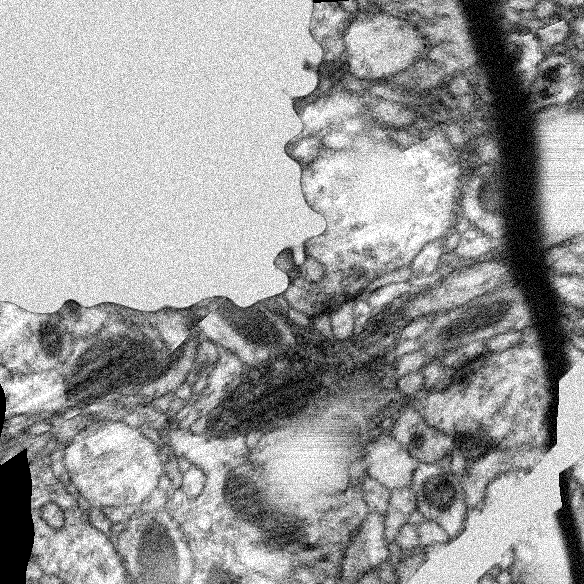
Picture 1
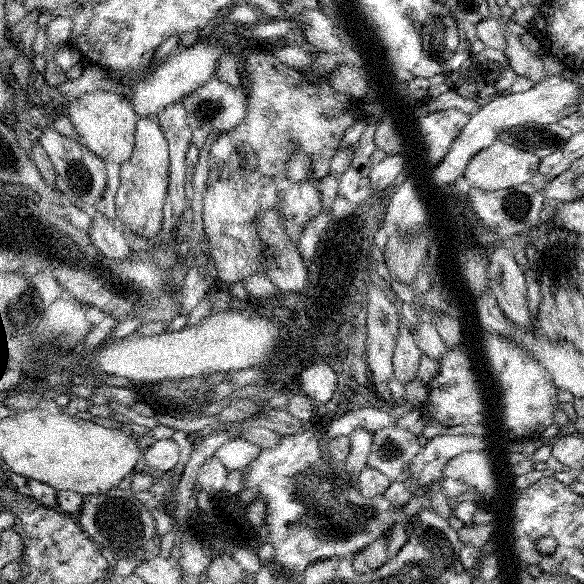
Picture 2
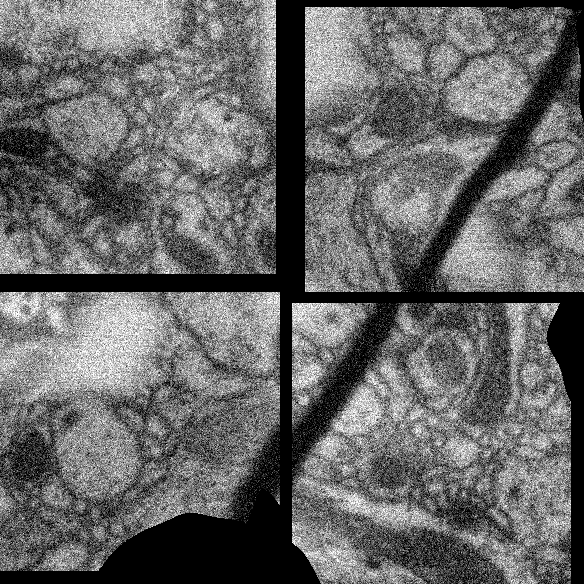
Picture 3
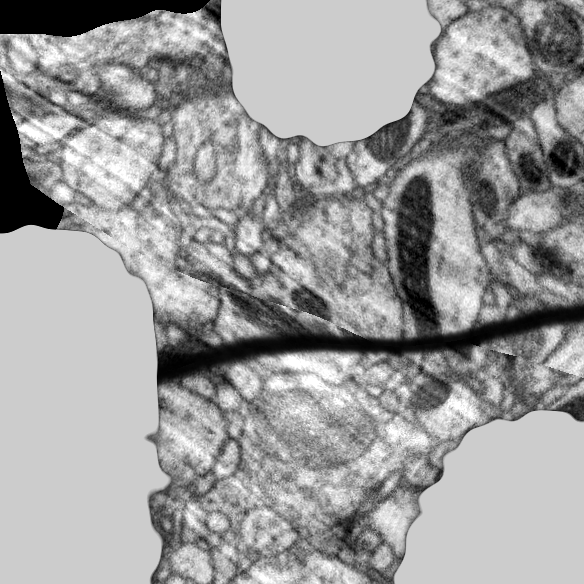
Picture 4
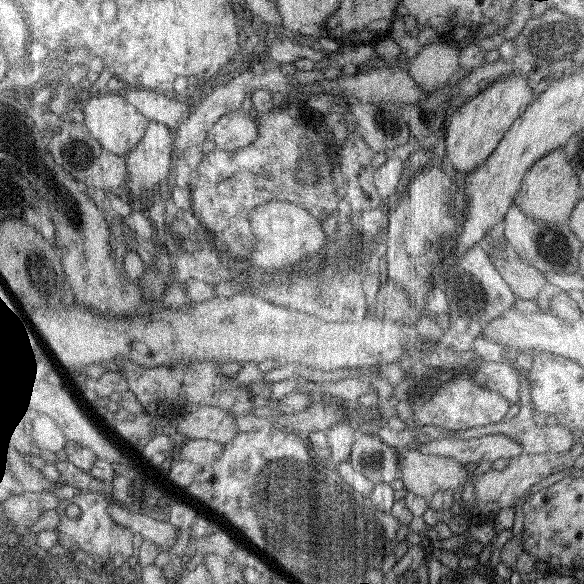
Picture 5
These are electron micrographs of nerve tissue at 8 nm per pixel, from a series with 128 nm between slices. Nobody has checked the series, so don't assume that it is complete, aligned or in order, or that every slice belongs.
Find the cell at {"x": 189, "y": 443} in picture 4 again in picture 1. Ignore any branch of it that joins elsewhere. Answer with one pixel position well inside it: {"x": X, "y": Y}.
{"x": 113, "y": 469}

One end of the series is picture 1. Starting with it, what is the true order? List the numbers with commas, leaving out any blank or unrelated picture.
1, 2, 5, 3, 4

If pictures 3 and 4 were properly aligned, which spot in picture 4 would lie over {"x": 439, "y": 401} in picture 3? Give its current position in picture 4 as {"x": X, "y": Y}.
{"x": 546, "y": 393}

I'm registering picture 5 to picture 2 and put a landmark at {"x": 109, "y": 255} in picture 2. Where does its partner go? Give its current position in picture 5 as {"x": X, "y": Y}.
{"x": 104, "y": 223}

